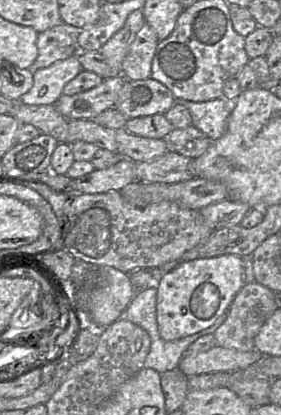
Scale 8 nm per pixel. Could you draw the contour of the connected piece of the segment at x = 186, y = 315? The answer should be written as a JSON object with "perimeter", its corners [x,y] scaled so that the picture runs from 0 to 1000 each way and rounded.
{"perimeter":[[[833,612],[662,629],[566,663],[555,764],[569,810],[616,822],[744,790],[811,747],[868,684],[865,622]]]}

